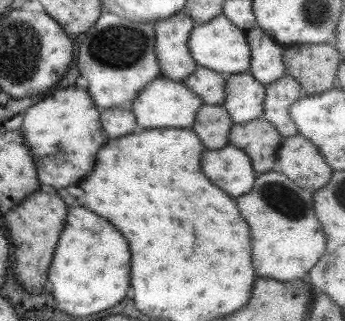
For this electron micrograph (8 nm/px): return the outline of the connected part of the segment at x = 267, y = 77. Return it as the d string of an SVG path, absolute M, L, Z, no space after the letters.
M257 26L245 31L245 37L250 50L248 73L264 86L282 77L285 74L282 63L284 48Z

